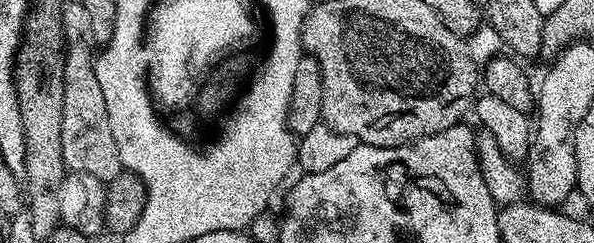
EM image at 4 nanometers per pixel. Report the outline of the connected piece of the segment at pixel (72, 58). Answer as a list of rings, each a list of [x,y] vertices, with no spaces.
[[[72,42],[65,48],[63,67],[62,157],[65,170],[93,175],[105,183],[123,172],[117,143],[106,114],[106,101],[98,84],[93,50]]]

